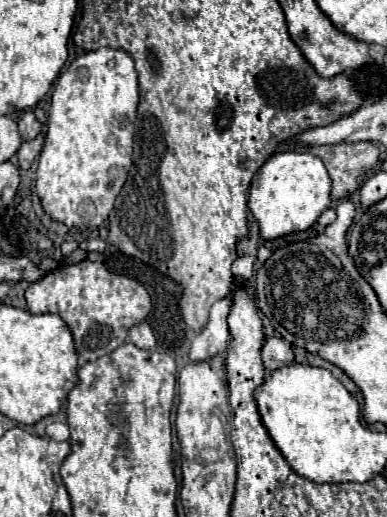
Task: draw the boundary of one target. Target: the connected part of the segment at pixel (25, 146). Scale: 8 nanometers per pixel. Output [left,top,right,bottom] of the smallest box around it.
[16,132,44,170]

